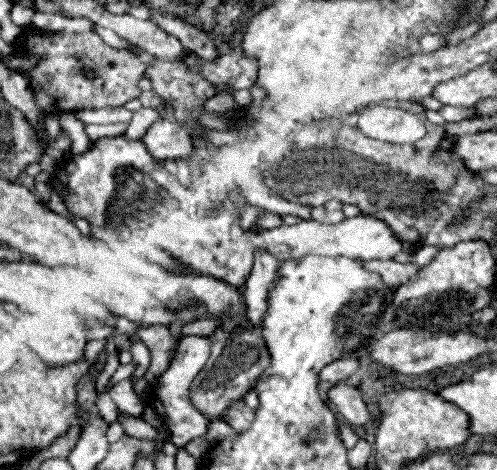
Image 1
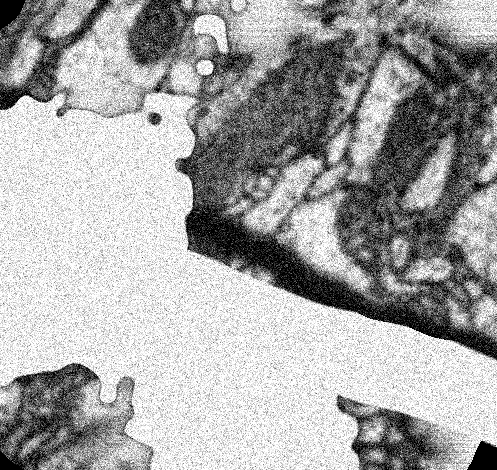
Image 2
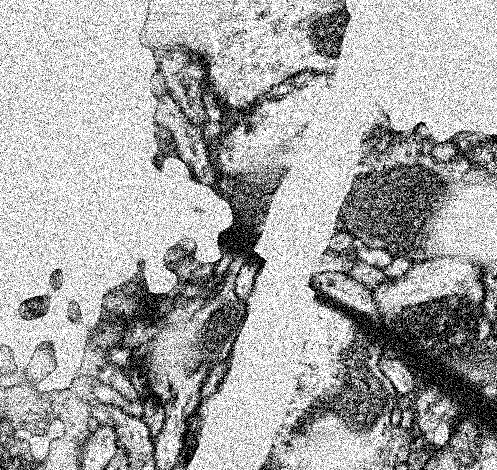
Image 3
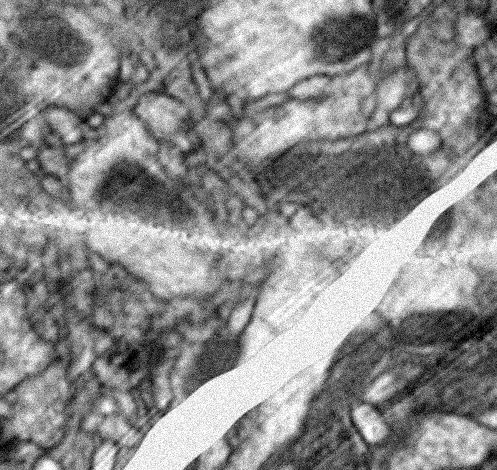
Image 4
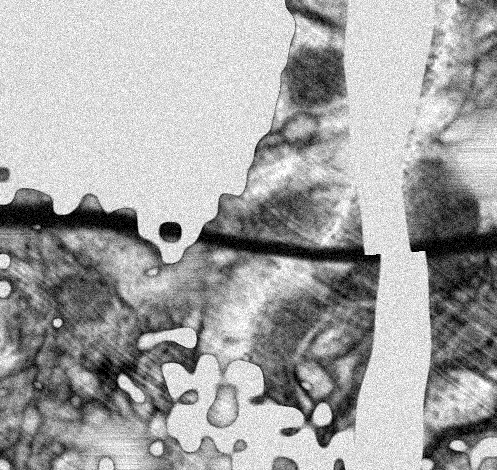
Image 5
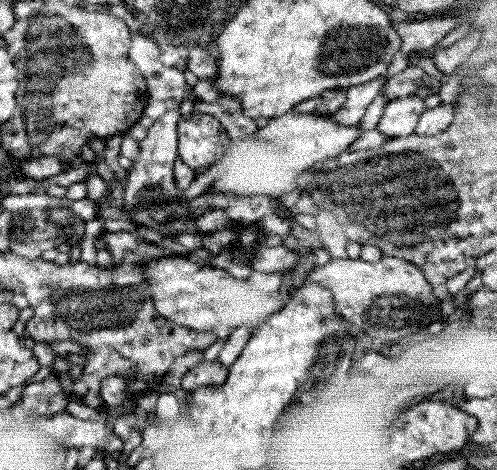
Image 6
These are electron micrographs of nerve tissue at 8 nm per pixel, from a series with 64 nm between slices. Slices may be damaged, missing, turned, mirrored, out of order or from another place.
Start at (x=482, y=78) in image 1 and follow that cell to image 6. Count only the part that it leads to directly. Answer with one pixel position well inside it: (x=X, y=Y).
(x=400, y=119)

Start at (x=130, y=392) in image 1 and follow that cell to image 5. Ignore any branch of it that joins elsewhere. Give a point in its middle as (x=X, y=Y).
(x=95, y=413)

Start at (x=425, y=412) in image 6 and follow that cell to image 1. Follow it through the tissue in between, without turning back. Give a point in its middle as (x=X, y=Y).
(x=415, y=423)

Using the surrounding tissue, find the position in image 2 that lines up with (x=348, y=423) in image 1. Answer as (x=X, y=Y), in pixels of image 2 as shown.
(x=441, y=284)

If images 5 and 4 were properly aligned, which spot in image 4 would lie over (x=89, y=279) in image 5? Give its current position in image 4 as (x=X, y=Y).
(x=111, y=274)

